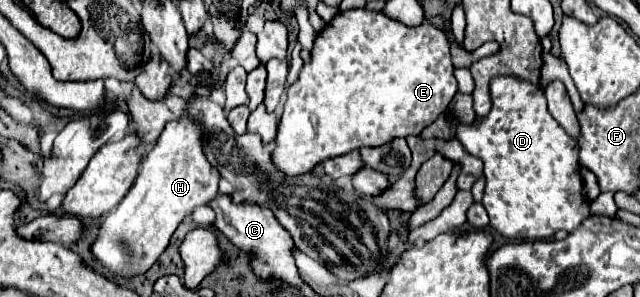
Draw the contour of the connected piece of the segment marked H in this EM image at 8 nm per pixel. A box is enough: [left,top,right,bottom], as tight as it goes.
[91,116,219,280]

